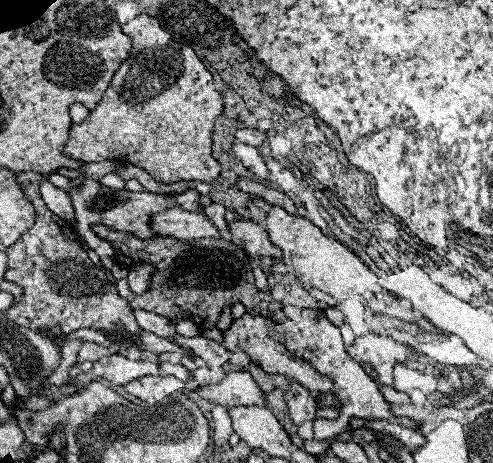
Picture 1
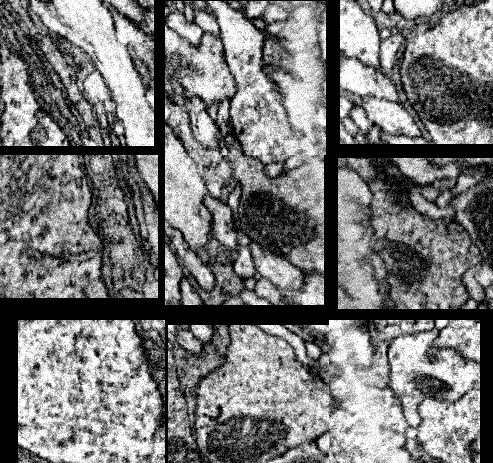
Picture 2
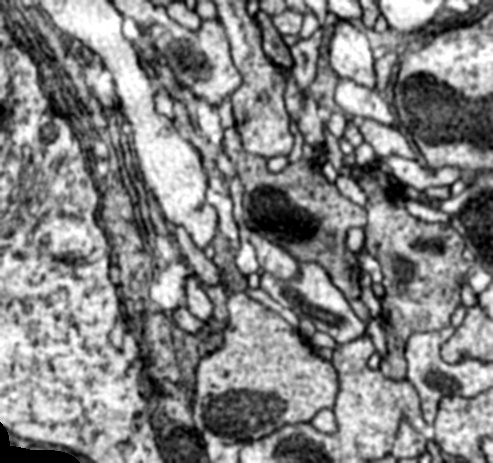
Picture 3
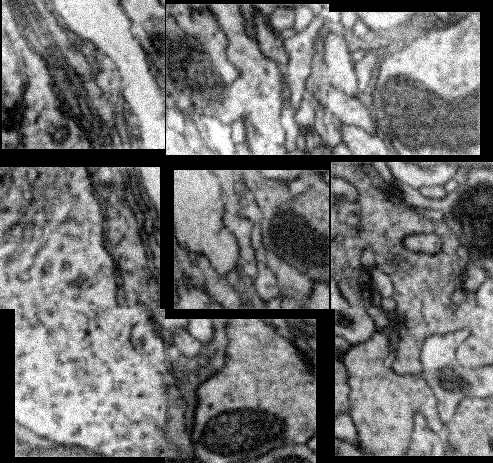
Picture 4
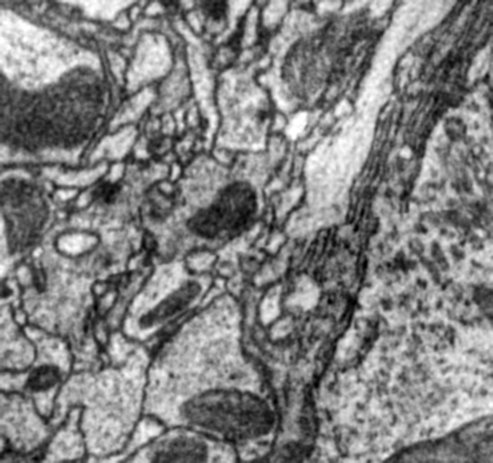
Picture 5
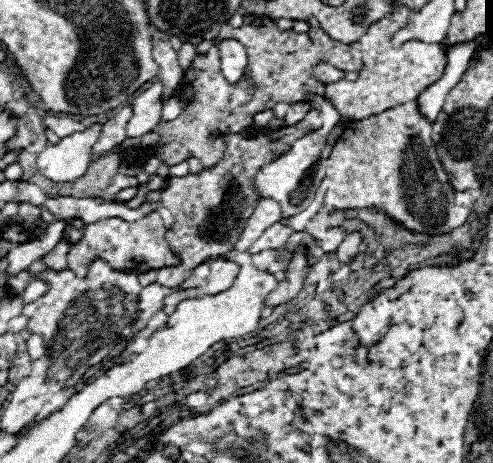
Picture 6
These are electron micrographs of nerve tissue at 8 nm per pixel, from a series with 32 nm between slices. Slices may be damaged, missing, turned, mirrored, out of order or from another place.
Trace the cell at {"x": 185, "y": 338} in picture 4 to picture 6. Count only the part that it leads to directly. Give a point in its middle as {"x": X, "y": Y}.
{"x": 348, "y": 250}

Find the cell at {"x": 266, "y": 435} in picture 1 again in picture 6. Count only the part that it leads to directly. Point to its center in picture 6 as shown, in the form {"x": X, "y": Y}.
{"x": 68, "y": 160}

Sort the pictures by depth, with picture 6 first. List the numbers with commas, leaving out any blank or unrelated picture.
6, 5, 4, 3, 2, 1

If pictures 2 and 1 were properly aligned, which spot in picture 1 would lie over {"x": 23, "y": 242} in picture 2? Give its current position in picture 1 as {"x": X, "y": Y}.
{"x": 417, "y": 128}

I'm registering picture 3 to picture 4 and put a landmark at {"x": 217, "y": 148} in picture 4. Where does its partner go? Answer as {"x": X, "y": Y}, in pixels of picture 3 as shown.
{"x": 207, "y": 136}

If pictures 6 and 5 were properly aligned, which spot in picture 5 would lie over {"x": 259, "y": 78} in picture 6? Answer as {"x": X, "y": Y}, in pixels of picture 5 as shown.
{"x": 96, "y": 265}

